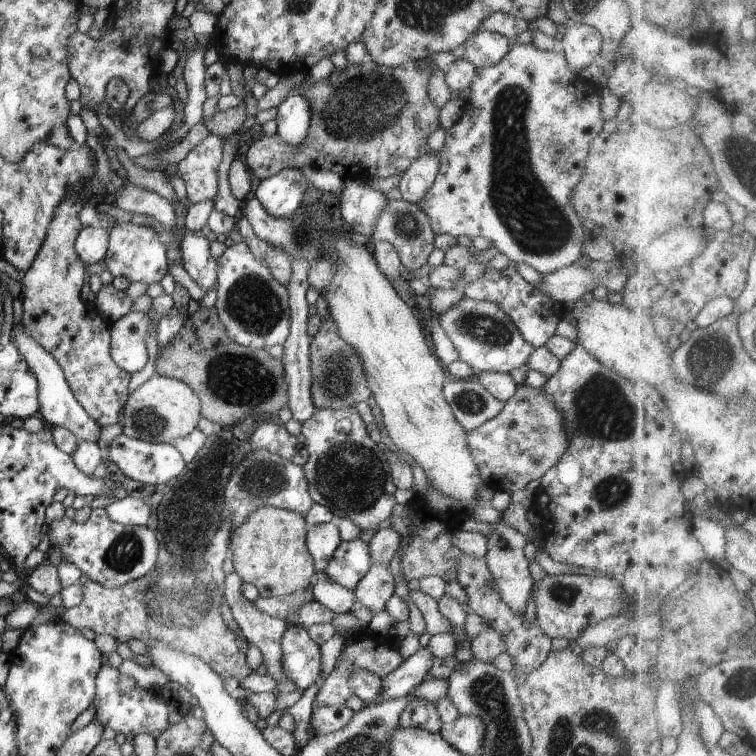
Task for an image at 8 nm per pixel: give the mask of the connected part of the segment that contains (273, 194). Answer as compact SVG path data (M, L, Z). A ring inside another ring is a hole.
M285 168L260 181L254 196L268 215L288 219L302 205L309 180L297 168Z

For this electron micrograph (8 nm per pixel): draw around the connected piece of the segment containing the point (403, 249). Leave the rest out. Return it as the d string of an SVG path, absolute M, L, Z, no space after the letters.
M403 198L389 200L380 212L371 234L372 242L384 241L393 245L404 268L417 272L427 264L428 256L434 250L436 235L428 215L416 204Z

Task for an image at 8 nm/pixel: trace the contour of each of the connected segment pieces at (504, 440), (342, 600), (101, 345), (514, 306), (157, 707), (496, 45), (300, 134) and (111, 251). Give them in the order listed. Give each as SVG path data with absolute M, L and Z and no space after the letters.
M518 384L516 392L505 402L500 414L474 430L467 431L467 445L486 484L494 491L512 493L524 489L531 480L542 478L546 471L554 469L560 457L568 450L569 438L565 431L563 414L555 402L547 397L545 390Z
M324 571L316 574L312 592L316 602L327 606L336 614L354 611L358 606L354 591L331 581Z
M76 193L67 196L56 207L46 238L31 267L20 279L21 323L27 333L58 361L76 400L103 429L109 424L120 424L123 419L131 374L125 373L112 360L111 336L106 325L100 326L88 316L85 301L80 297L80 290L91 274L75 249L76 237L83 229L78 213L93 202Z
M512 262L502 271L502 277L498 282L481 277L466 284L462 290L468 298L497 304L514 321L524 340L535 349L545 346L546 342L554 336L558 322L569 310L569 305L556 302L553 298L542 294L532 283L526 281L516 270L516 264Z
M103 664L101 666L96 675L95 697L91 704L96 708L93 718L104 728L112 728L117 734L138 736L144 733L156 739L161 732L164 732L171 725L168 721L170 712L178 711L180 702L174 698L167 701L161 697L159 689L144 690L138 686L125 695L120 694L117 681L119 676L119 670L112 665Z
M478 30L463 45L462 59L471 62L475 67L489 67L506 56L513 42L504 35Z
M304 95L288 97L278 107L276 134L292 146L300 146L311 125L311 104Z
M129 222L114 224L109 230L109 245L104 266L115 277L124 276L131 282L144 282L148 285L160 282L169 273L170 262L167 257L165 238L151 227Z

